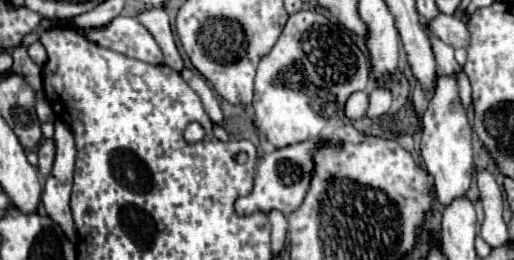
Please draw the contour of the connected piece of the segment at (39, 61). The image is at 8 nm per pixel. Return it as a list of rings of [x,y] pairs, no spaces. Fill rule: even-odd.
[[[32,43],[28,47],[28,53],[30,53],[30,57],[32,57],[32,61],[36,65],[44,65],[46,63],[46,49],[44,49],[42,43]]]

